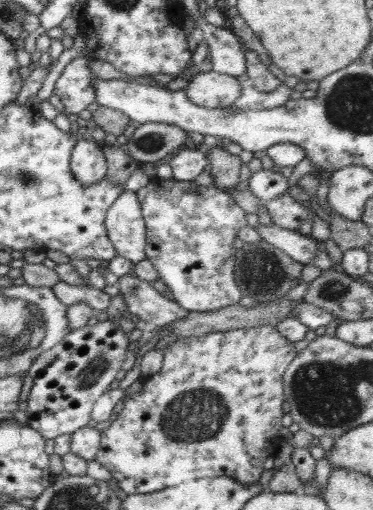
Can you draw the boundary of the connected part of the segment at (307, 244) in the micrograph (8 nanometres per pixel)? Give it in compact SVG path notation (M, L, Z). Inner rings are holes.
M257 223L255 231L269 245L284 251L291 256L293 261L302 263L304 266L312 264L313 258L317 255L317 241L309 235L300 232L287 230L277 225L265 227Z

